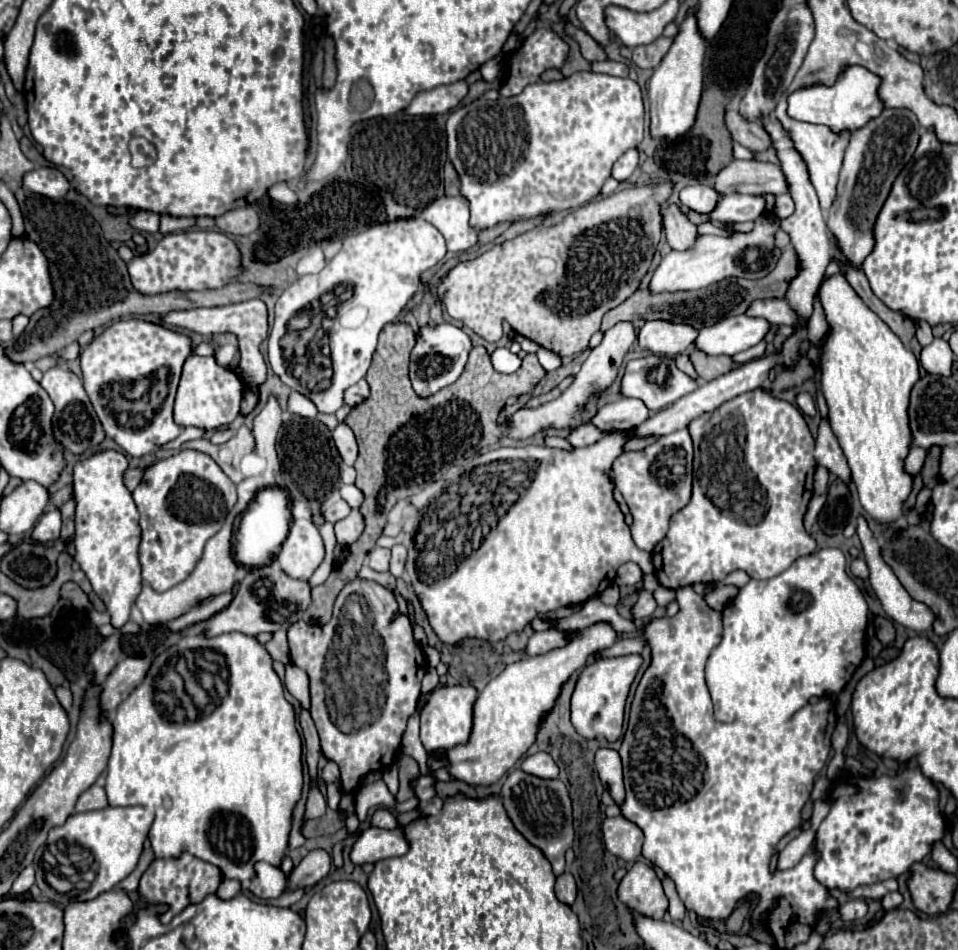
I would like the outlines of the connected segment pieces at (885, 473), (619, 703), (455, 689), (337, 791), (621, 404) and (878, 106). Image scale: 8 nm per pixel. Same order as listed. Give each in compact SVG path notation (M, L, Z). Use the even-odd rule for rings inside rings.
M838 272L828 276L822 282L818 296L828 322L828 330L820 348L820 386L828 404L828 420L852 470L852 480L858 488L864 510L874 516L874 520L892 524L900 518L902 502L912 490L912 478L904 472L904 458L910 448L906 402L914 382L920 378L920 366L916 356L904 348L898 336L862 302L862 298L846 282L844 274Z
M640 654L618 656L618 658L604 658L588 664L574 686L570 712L572 724L584 738L604 736L608 742L614 742L622 734L622 720L624 720L624 704L630 692L630 684L636 678L636 672L642 664Z
M438 686L432 692L428 704L420 712L420 740L428 754L432 750L448 750L450 746L468 740L474 700L476 700L476 690L472 686Z
M330 784L326 786L326 797L327 797L327 805L333 809L339 809L339 803L341 799L342 791L338 784Z
M612 394L610 402L594 414L590 424L594 424L602 432L610 430L628 430L648 418L646 406L638 402L636 398L622 398L620 394Z
M858 64L844 66L832 86L812 84L788 94L788 116L798 122L828 126L834 134L842 132L854 134L856 130L864 128L872 118L878 118L882 114L884 102L878 96L880 84L882 78L878 74L872 74L864 66Z

